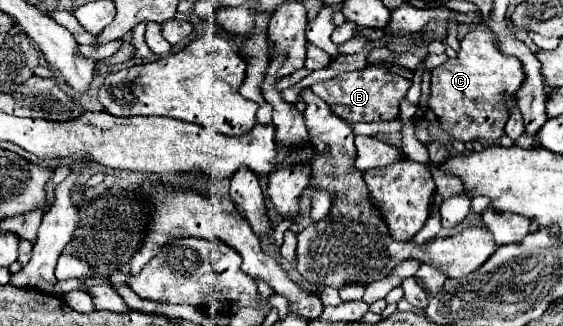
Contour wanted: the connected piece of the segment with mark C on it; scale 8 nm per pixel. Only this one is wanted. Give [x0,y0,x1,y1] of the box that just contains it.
[429,26,525,142]

